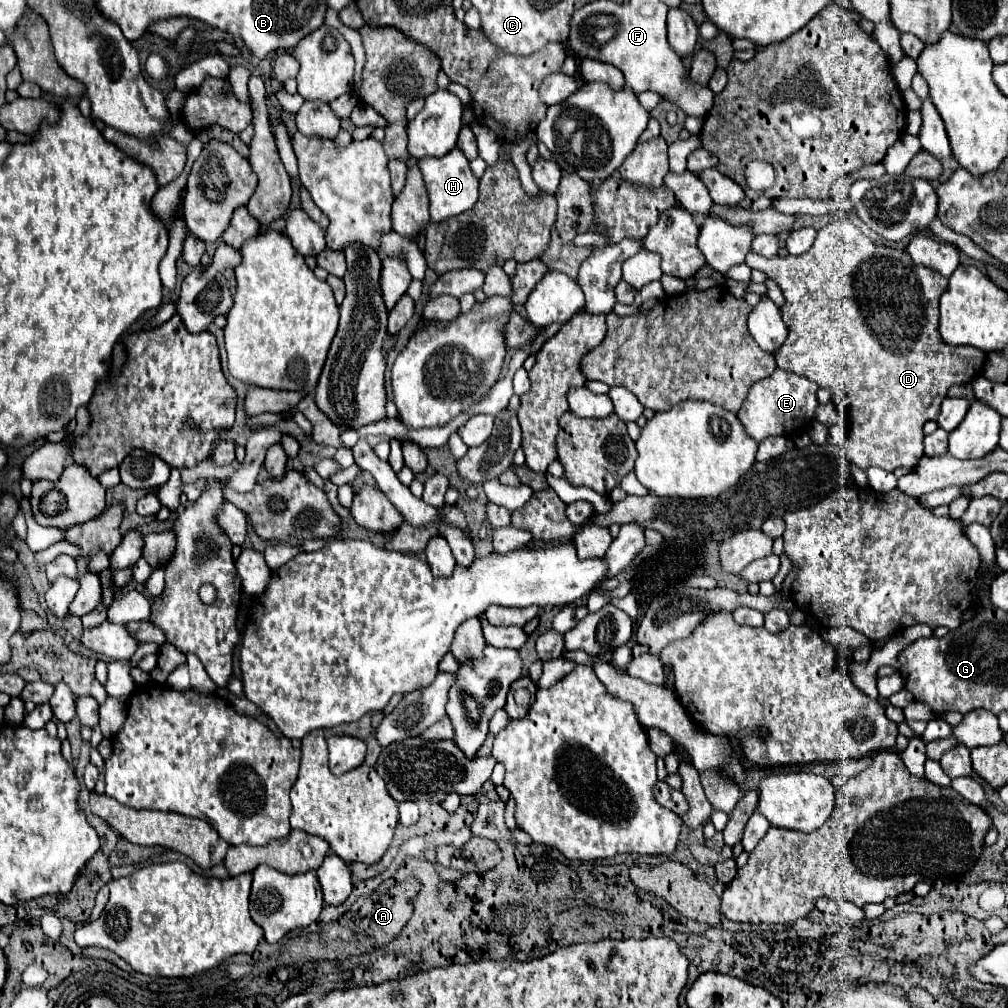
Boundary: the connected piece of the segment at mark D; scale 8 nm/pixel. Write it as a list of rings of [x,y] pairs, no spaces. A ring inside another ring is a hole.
[[[836,220],[836,222],[830,222],[824,228],[820,228],[818,234],[816,234],[814,246],[806,254],[786,256],[786,258],[780,258],[780,256],[764,258],[764,256],[756,254],[754,250],[750,250],[746,254],[746,258],[756,258],[754,266],[758,270],[766,272],[768,278],[778,284],[778,288],[782,290],[782,294],[786,298],[786,304],[782,308],[782,318],[784,318],[784,322],[786,322],[790,332],[788,332],[786,342],[782,344],[782,348],[776,352],[778,368],[794,372],[794,374],[802,374],[802,376],[814,380],[818,386],[828,388],[832,392],[836,404],[840,406],[840,410],[844,410],[848,414],[848,420],[850,420],[850,434],[848,434],[848,440],[846,440],[846,446],[844,446],[846,448],[846,456],[862,470],[866,470],[870,466],[882,466],[884,470],[890,470],[890,472],[894,472],[900,466],[914,468],[916,462],[924,454],[924,446],[922,446],[922,438],[924,438],[922,426],[924,426],[924,422],[926,420],[934,420],[938,416],[938,406],[946,398],[946,392],[948,392],[948,388],[952,384],[974,382],[982,374],[982,368],[984,368],[984,352],[982,350],[974,350],[974,346],[946,346],[942,342],[940,334],[938,334],[938,318],[940,318],[938,302],[940,302],[940,296],[948,288],[948,280],[942,278],[936,270],[932,270],[928,266],[914,264],[908,252],[872,242],[850,220]]]

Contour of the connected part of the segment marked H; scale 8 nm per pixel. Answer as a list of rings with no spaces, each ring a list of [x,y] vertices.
[[[456,146],[442,158],[422,158],[418,162],[428,194],[430,194],[430,222],[442,222],[446,218],[452,218],[454,214],[462,214],[474,206],[478,200],[478,178],[470,170],[470,162],[462,154],[462,150]]]

